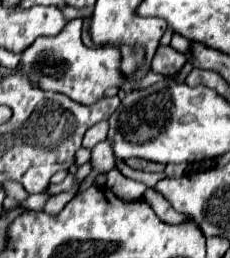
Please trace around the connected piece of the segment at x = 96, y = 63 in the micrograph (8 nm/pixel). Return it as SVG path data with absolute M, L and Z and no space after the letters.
M73 19L65 25L65 29L59 35L37 39L37 43L23 51L23 59L17 73L27 73L33 79L33 83L41 83L41 89L45 91L63 93L81 105L91 105L99 101L107 89L125 83L125 79L117 75L121 59L119 49L111 45L101 49L85 47L81 41L81 25L83 19Z

